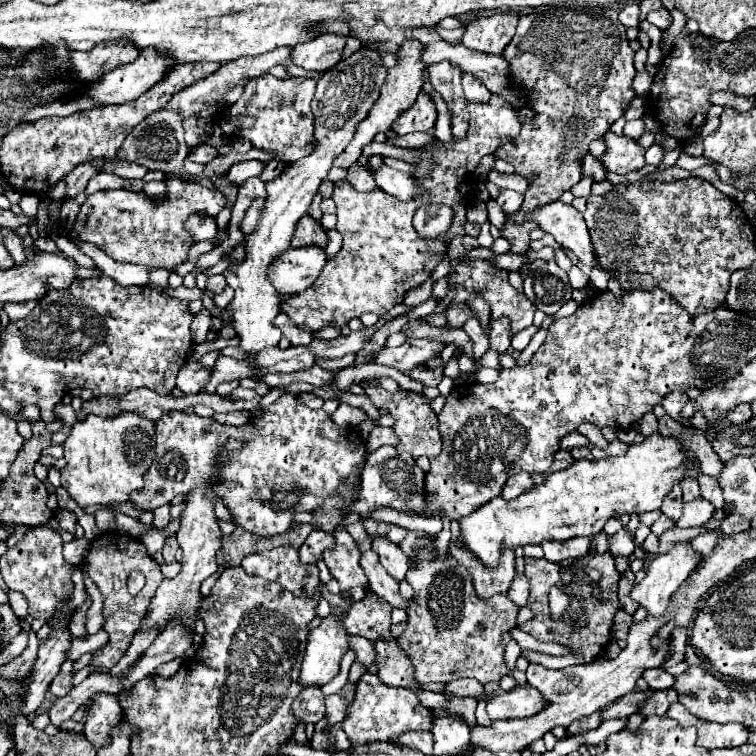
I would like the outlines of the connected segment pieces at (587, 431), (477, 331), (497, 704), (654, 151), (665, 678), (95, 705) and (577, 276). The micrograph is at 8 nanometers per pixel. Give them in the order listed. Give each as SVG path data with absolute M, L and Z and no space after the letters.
M583 423L583 425L579 425L579 427L577 427L577 433L585 435L595 447L601 447L601 449L607 447L607 439L601 435L599 427L595 427L595 425L591 425L591 423Z
M475 317L469 319L463 329L465 329L465 333L469 335L469 339L471 339L471 343L473 343L473 361L479 361L481 355L483 355L483 353L487 351L487 347L489 347L487 333L483 331L483 327L477 323Z
M517 685L487 701L491 719L523 719L537 715L547 705L547 699L531 685Z
M653 143L653 145L645 151L645 163L659 167L661 161L663 161L663 155L665 155L665 151L663 151L657 143Z
M647 669L647 671L643 671L641 677L647 681L649 689L653 689L653 691L657 691L657 689L671 689L673 683L675 683L675 677L665 673L663 669Z
M103 693L93 695L83 733L97 749L105 747L111 741L109 731L121 723L121 717L123 709L119 705L117 695L103 695Z
M573 266L568 272L569 285L574 289L582 289L588 283L588 277L577 267Z

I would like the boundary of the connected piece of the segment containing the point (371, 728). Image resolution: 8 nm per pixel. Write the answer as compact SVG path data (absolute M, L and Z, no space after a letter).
M365 673L355 689L355 699L351 703L349 715L343 721L343 729L351 745L367 745L373 741L393 741L405 731L429 731L431 729L431 711L419 705L419 699L413 691L401 687L387 687L377 675Z

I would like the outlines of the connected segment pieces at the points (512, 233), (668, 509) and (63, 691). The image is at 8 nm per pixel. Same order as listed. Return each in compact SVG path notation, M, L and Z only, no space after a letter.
M507 223L507 227L501 231L501 235L511 243L513 253L525 253L529 249L529 233L533 227L535 227L533 223L523 223L523 225Z
M677 483L677 485L669 491L669 495L663 499L661 511L663 511L669 519L673 519L673 521L677 521L677 519L681 517L681 513L683 513L683 501L681 501L681 487L679 487L679 483Z
M65 661L63 667L61 667L61 671L59 671L59 675L51 683L49 691L55 697L63 697L63 695L67 695L71 691L71 687L73 687L73 661Z

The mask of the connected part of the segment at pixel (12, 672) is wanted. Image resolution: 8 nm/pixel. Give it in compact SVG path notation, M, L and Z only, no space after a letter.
M21 619L20 622L21 628L29 632L27 649L17 659L13 659L11 663L7 663L7 665L1 667L1 675L5 679L17 679L17 677L31 675L33 665L35 665L35 659L37 659L37 643L39 641L37 641L37 637L35 637L35 633L26 619Z

